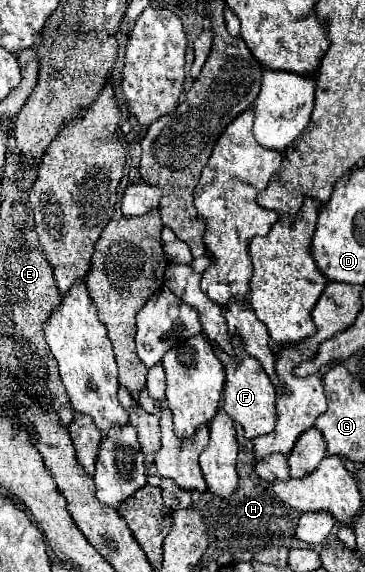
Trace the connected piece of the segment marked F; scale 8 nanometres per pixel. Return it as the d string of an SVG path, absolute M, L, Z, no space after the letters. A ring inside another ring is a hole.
M215 346L217 358L225 368L225 386L223 386L223 404L221 408L231 416L233 422L245 428L245 438L251 440L261 434L269 434L275 428L275 386L247 352L239 352L237 356L229 356ZM257 368L257 370L255 370ZM231 380L231 382L229 382Z

